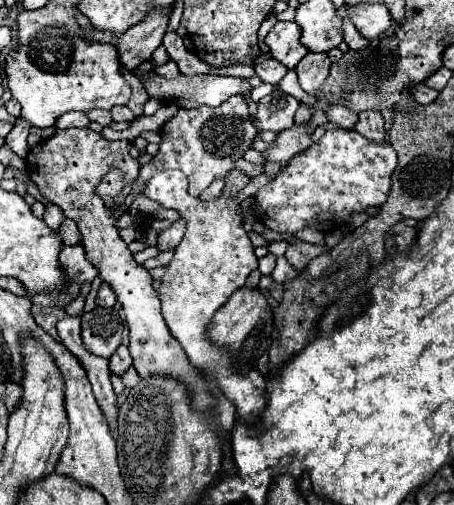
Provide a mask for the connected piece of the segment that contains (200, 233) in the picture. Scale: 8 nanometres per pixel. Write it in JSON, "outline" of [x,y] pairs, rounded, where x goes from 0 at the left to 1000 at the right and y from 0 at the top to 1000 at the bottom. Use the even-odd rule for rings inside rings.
{"outline":[[[366,337],[366,341],[348,341],[339,345],[317,376],[317,388],[357,404],[361,412],[379,412],[396,424],[401,436],[410,436],[410,459],[401,479],[388,487],[383,495],[383,511],[366,531],[366,543],[357,547],[352,570],[348,570],[348,590],[357,598],[357,626],[374,650],[374,661],[401,681],[410,705],[419,709],[419,721],[432,725],[441,737],[463,741],[476,752],[476,764],[489,780],[498,780],[498,788],[515,800],[520,808],[520,828],[529,836],[568,836],[568,824],[577,820],[577,812],[586,808],[586,749],[573,737],[546,737],[546,741],[524,741],[511,725],[507,701],[489,689],[489,685],[471,685],[463,681],[463,673],[454,669],[454,653],[458,642],[471,626],[471,618],[507,590],[507,582],[515,574],[524,574],[546,543],[555,535],[568,531],[568,511],[559,507],[559,487],[542,463],[542,455],[533,451],[533,428],[529,420],[529,400],[524,400],[524,384],[507,384],[507,380],[485,380],[476,392],[463,396],[441,396],[414,384],[414,360],[410,349],[396,337]]]}

